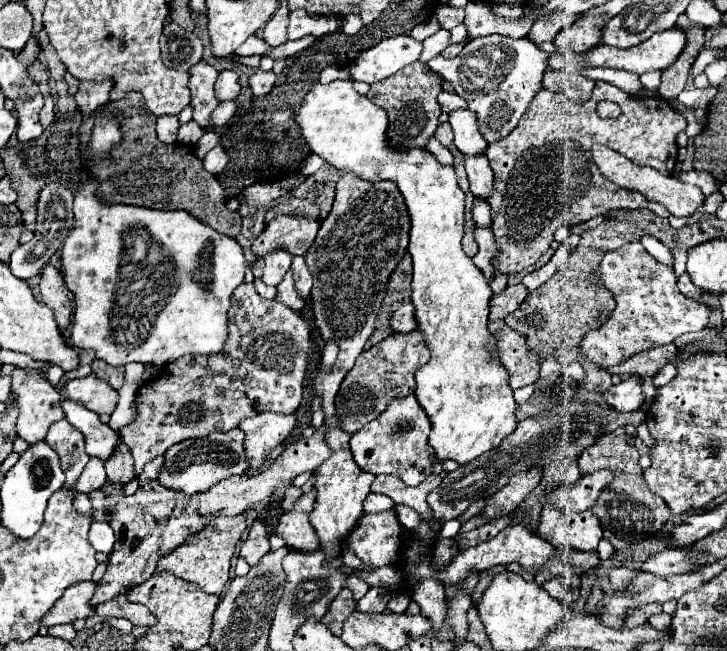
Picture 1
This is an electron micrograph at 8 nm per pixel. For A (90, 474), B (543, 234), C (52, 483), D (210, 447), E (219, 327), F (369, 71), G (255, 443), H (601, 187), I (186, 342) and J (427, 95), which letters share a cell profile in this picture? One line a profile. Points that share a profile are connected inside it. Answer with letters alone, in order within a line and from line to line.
A
B H
C
D
E I
F
G
J

